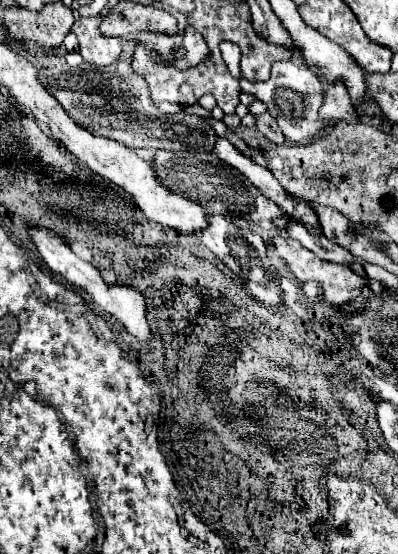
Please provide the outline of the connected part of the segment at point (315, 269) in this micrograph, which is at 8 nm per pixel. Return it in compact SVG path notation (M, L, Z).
M278 236L274 238L274 248L276 252L280 254L280 258L284 258L290 266L290 270L294 272L294 276L300 280L300 282L318 282L322 286L322 294L324 294L324 300L330 302L330 304L348 304L352 302L356 296L360 296L360 288L364 286L366 278L364 276L358 276L354 274L348 266L344 264L332 264L332 262L326 262L326 260L320 260L314 252L306 250L304 246L300 246L300 242L288 238L288 236Z

